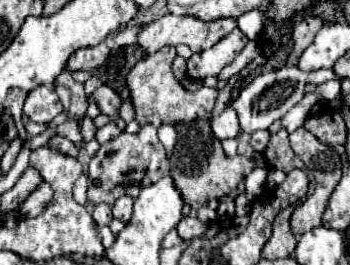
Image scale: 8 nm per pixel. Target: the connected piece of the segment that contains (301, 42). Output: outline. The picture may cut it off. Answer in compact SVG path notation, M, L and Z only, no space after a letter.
M317 16L305 18L301 24L295 26L295 30L293 30L295 46L293 46L293 52L289 54L289 60L287 60L289 66L297 66L299 56L301 56L303 50L313 42L313 38L315 38L315 34L321 30L321 26L323 26L323 20L317 18Z

